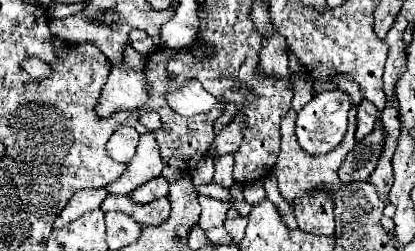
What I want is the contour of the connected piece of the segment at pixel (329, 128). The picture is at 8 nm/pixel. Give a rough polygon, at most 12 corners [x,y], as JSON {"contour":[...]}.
{"contour":[[316,94],[296,118],[298,144],[312,156],[334,150],[352,98]]}

